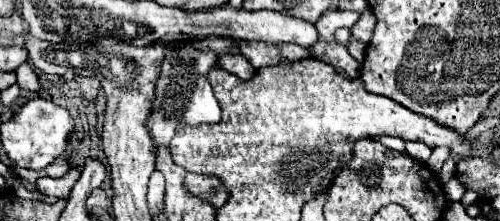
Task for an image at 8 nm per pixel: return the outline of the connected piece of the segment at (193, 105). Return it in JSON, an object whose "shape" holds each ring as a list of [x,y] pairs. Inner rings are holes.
{"shape":[[[180,35],[178,41],[168,43],[166,57],[162,61],[162,73],[156,81],[156,91],[154,91],[154,103],[152,111],[146,119],[146,129],[154,141],[154,147],[168,147],[174,133],[182,129],[182,125],[202,125],[202,123],[216,123],[222,119],[220,105],[214,97],[210,81],[206,81],[206,73],[214,67],[218,67],[218,55],[202,49],[194,49],[194,43],[198,39]]]}

